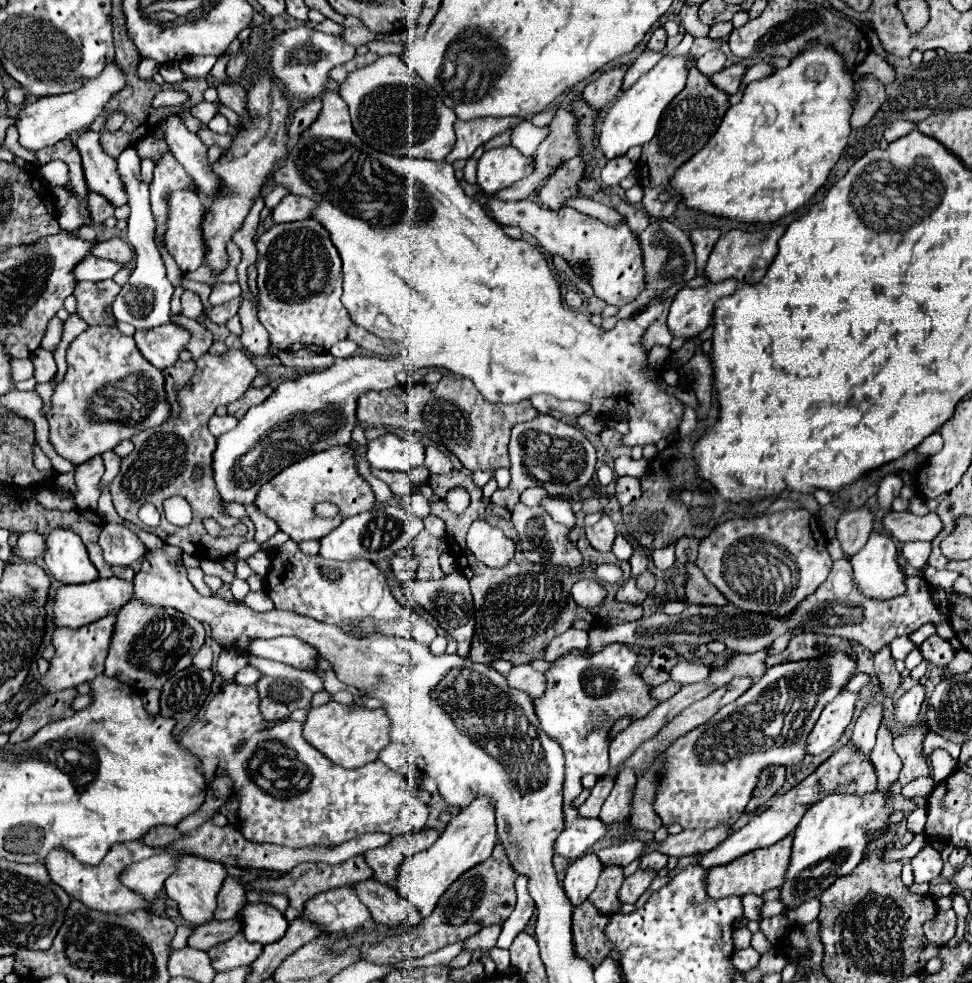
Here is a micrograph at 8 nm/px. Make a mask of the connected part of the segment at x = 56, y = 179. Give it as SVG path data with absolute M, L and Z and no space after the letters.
M61 160L49 162L43 168L39 168L39 178L41 178L41 174L49 186L67 186L69 184L69 168Z

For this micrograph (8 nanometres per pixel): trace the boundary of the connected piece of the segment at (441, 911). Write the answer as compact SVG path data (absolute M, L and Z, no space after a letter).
M497 844L495 852L485 864L471 868L459 880L455 880L455 884L451 884L451 888L441 896L439 904L435 906L435 912L427 920L423 920L415 930L411 930L405 936L403 944L401 936L397 936L391 940L383 940L383 944L377 944L375 948L363 948L363 960L393 966L399 960L423 958L425 954L445 948L447 944L463 942L485 926L503 924L515 908L515 878L517 872L511 868L511 864L507 864L507 856L503 856L503 848L499 848Z

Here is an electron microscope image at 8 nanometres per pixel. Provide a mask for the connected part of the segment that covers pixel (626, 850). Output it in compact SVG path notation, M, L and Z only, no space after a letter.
M623 842L619 846L609 846L609 848L603 848L597 852L601 864L605 866L627 866L631 864L633 860L637 860L643 852L643 842Z

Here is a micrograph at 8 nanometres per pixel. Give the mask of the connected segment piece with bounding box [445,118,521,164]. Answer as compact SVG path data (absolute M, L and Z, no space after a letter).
M475 118L471 122L457 120L455 122L457 142L449 152L449 156L445 158L445 162L453 164L455 160L471 158L479 146L483 146L487 140L505 132L507 128L513 128L519 122L521 118Z

